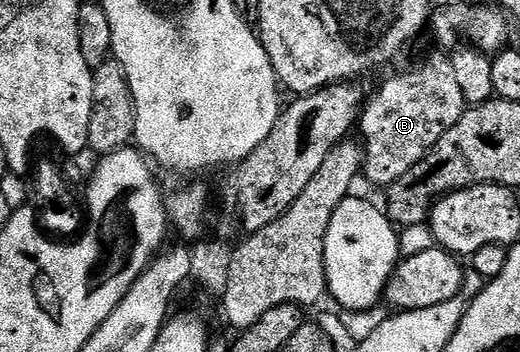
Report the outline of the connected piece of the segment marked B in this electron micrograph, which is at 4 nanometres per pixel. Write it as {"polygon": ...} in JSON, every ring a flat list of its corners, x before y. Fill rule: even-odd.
{"polygon":[[445,52,437,53,441,54,431,55,418,70,387,79,381,91,374,98,372,95,362,109,359,131,365,137,363,178,373,186,387,188,399,176,411,172,466,112,467,103,455,77,452,57]]}

